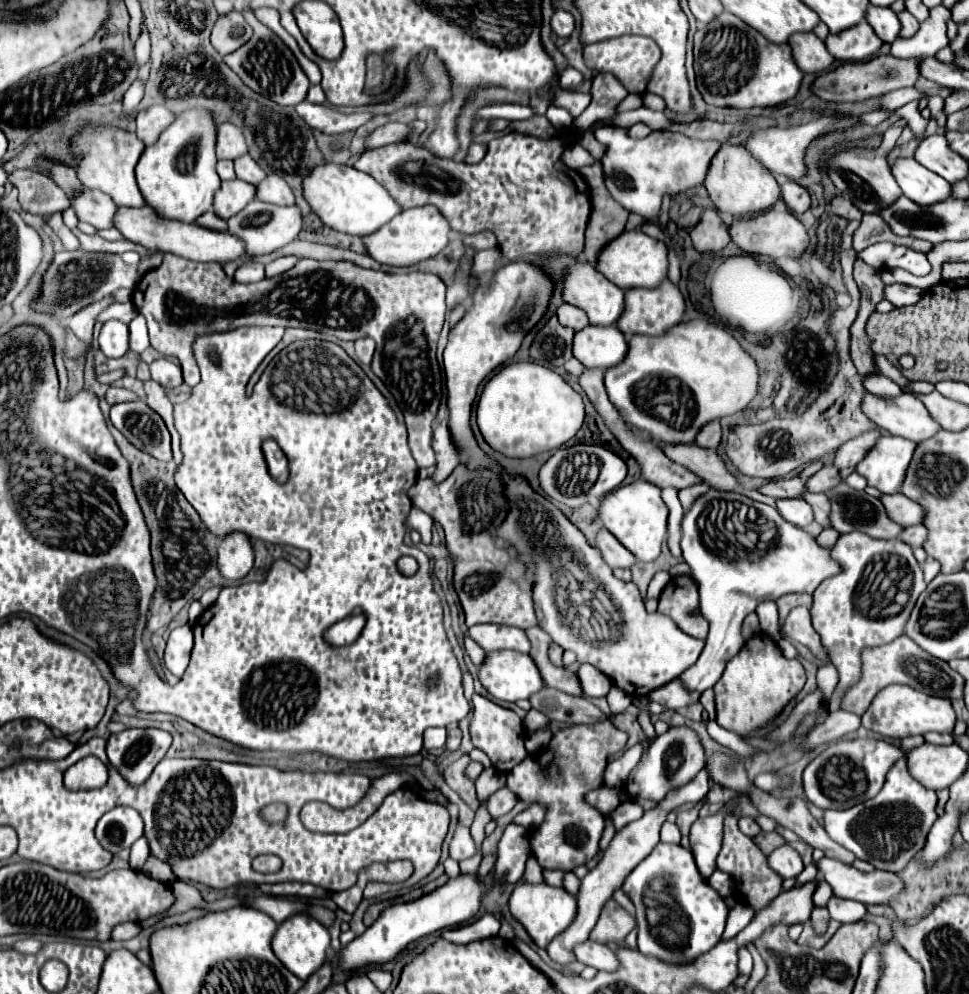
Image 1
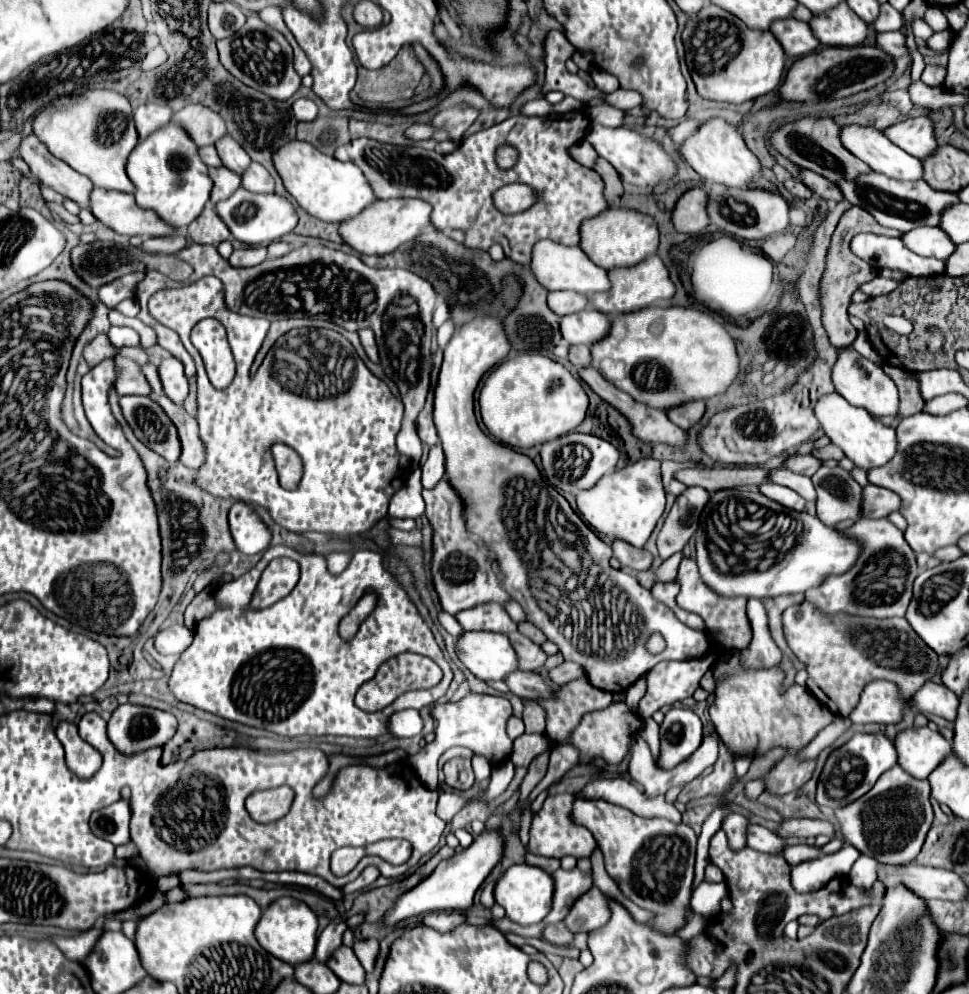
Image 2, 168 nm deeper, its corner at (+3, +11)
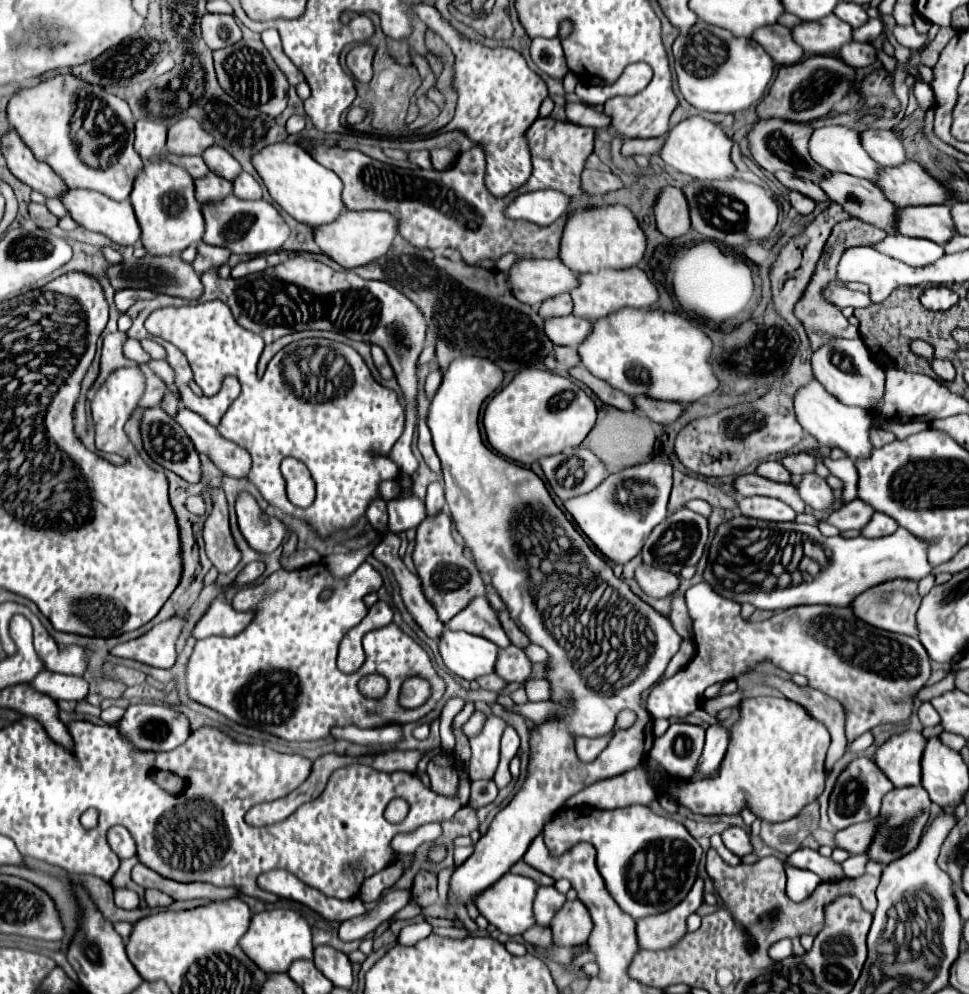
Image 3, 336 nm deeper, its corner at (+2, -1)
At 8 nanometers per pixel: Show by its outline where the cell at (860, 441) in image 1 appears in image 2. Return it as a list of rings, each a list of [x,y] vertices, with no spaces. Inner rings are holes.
[[[829,442],[827,446],[823,446],[823,448],[819,448],[819,450],[813,450],[811,454],[817,456],[819,460],[823,460],[823,462],[825,462],[825,460],[831,460],[831,458],[833,458],[833,460],[845,458],[845,454],[841,452],[841,448],[837,448],[833,442]]]

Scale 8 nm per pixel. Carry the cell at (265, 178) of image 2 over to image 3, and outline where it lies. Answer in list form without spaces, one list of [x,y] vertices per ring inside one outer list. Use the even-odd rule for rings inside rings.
[[[242,172],[234,180],[234,194],[242,200],[258,200],[258,198],[262,198],[262,188],[250,174]]]

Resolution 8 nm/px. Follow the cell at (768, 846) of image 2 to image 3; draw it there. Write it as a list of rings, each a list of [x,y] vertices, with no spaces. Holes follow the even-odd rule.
[[[730,826],[722,832],[722,840],[726,844],[726,848],[730,848],[736,856],[744,856],[744,854],[752,854],[752,846],[750,846],[750,836],[748,832],[744,832],[738,826]]]

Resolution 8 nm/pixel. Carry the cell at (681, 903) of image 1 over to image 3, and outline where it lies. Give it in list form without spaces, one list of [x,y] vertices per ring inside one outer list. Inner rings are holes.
[[[628,806],[616,810],[598,810],[598,808],[562,808],[554,818],[544,826],[544,842],[552,856],[560,856],[568,852],[578,842],[590,842],[596,848],[596,864],[598,872],[604,878],[606,890],[618,902],[618,906],[628,912],[632,918],[644,918],[652,914],[660,914],[680,904],[690,892],[698,864],[702,858],[700,844],[690,836],[690,832],[670,816],[658,816],[648,806]]]

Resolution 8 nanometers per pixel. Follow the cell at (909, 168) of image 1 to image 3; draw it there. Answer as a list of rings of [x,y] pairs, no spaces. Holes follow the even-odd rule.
[[[846,126],[816,128],[808,144],[810,158],[828,172],[844,172],[856,178],[874,180],[882,170],[860,144],[856,130]]]

